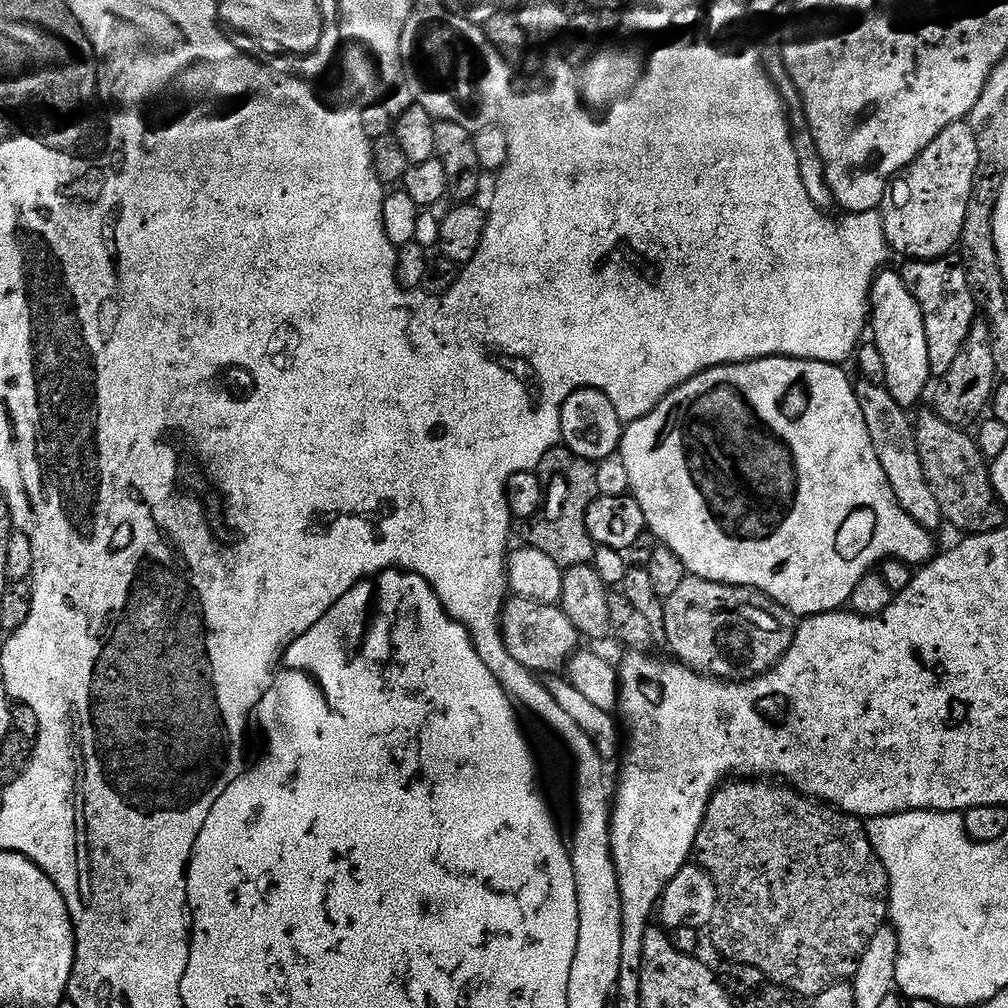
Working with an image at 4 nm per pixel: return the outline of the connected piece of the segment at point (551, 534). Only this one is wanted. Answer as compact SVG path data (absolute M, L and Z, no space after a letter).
M577 456L569 459L569 464L562 468L562 472L568 478L569 494L566 495L565 505L562 506L562 514L556 521L545 519L542 524L533 523L528 532L527 543L533 548L544 551L562 569L576 567L579 564L591 565L592 556L596 553L597 545L592 543L590 534L586 530L586 514L592 501L597 499L596 490L596 464L590 460L583 460Z

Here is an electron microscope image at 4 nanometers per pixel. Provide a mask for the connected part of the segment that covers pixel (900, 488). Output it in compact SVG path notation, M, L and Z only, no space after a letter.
M860 382L855 385L855 390L858 406L862 406L862 418L866 418L866 430L870 430L870 442L874 442L878 462L882 462L882 470L886 470L886 478L890 482L890 490L894 490L894 498L898 498L902 510L906 510L906 514L910 514L910 518L914 518L918 526L935 533L936 527L942 524L944 515L922 470L914 424L909 413L902 406L898 406L898 402L890 398L888 389L881 385Z

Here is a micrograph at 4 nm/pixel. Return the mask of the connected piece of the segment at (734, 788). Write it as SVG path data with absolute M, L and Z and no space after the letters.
M728 782L717 788L698 830L694 860L710 874L716 887L716 909L710 925L713 946L724 954L728 962L756 968L767 980L787 988L789 992L794 992L801 998L815 998L822 989L832 984L851 981L856 975L856 967L866 946L870 946L870 938L874 938L874 934L878 934L878 930L885 927L889 919L886 866L882 866L870 842L865 821L827 802L809 798L804 794L799 796L788 788L775 788L772 782Z

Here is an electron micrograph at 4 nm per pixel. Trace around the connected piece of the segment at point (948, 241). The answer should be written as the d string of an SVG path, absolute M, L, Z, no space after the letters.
M963 120L946 126L946 130L918 154L916 161L891 181L884 196L882 215L889 249L908 260L947 257L948 251L960 243L977 170L977 129Z

